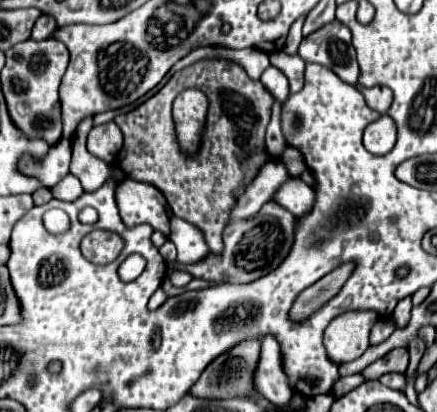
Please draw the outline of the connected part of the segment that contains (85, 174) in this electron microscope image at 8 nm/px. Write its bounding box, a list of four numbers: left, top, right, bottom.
[72,118,124,192]

